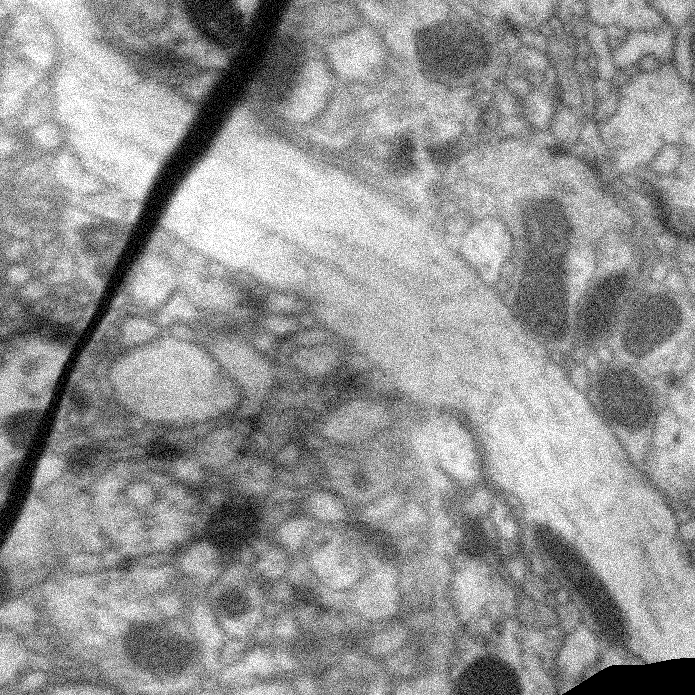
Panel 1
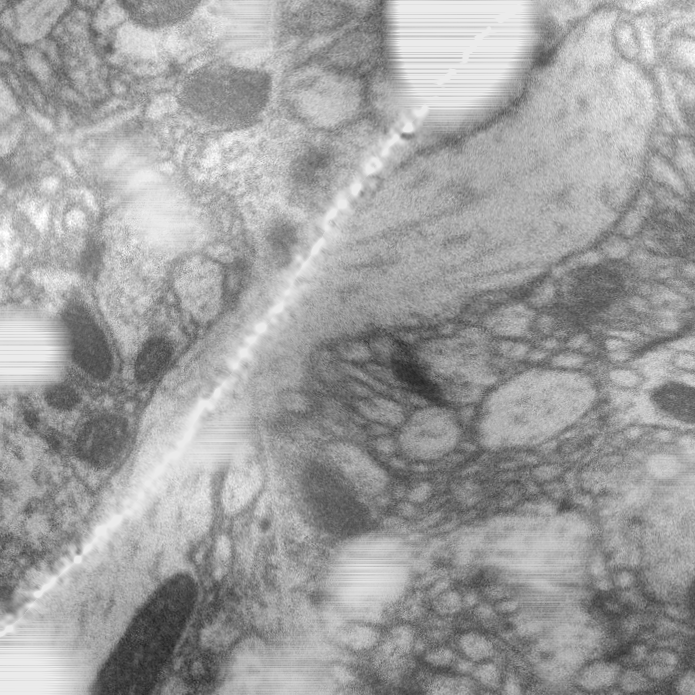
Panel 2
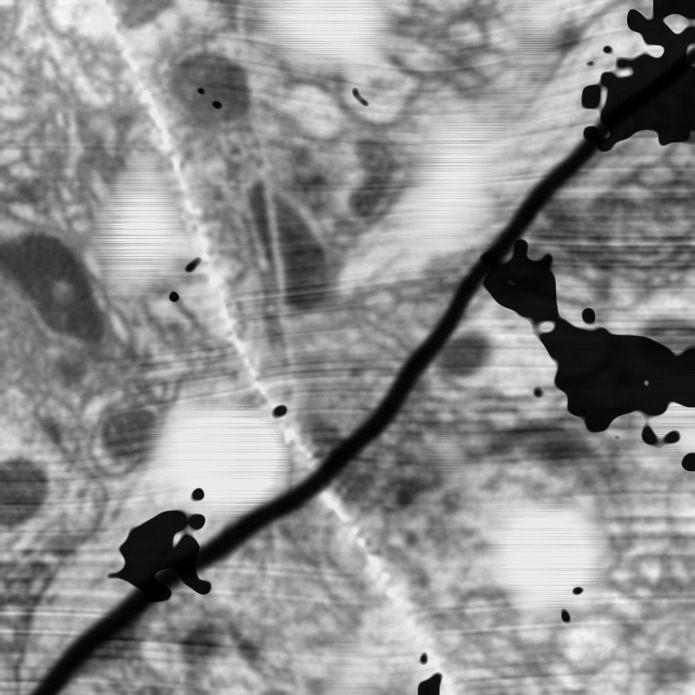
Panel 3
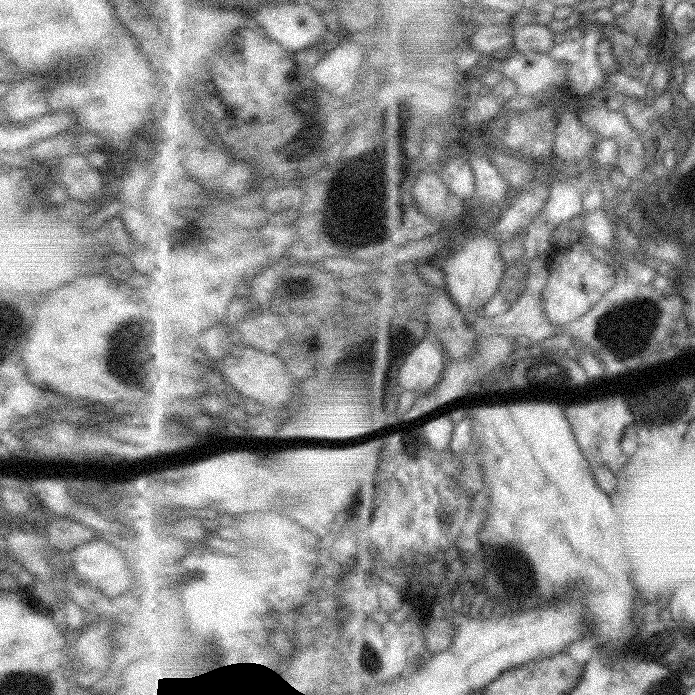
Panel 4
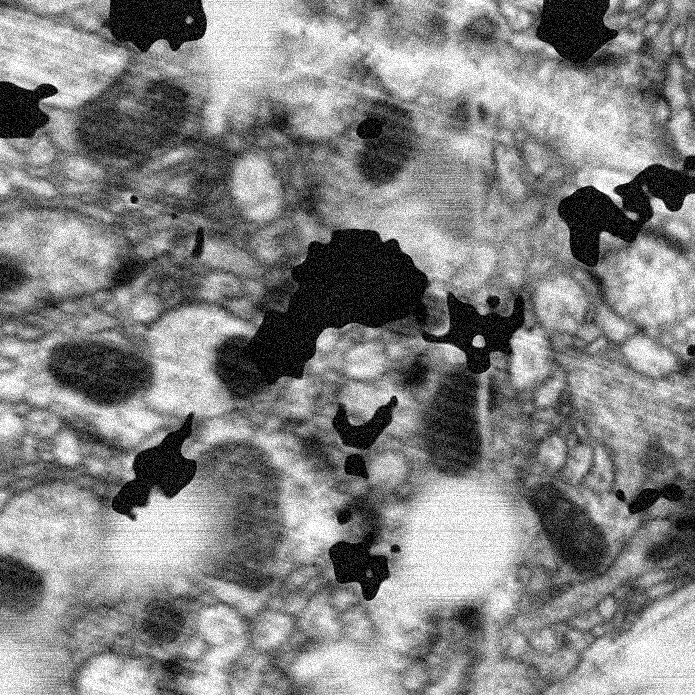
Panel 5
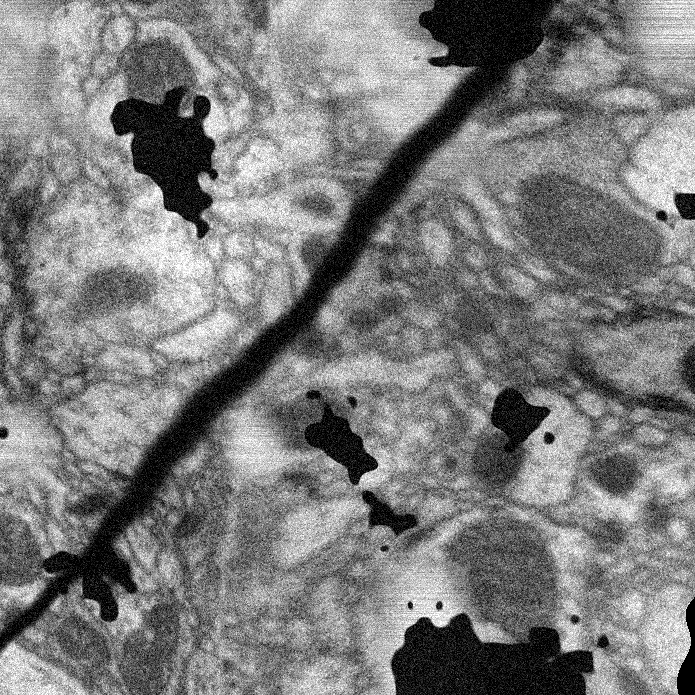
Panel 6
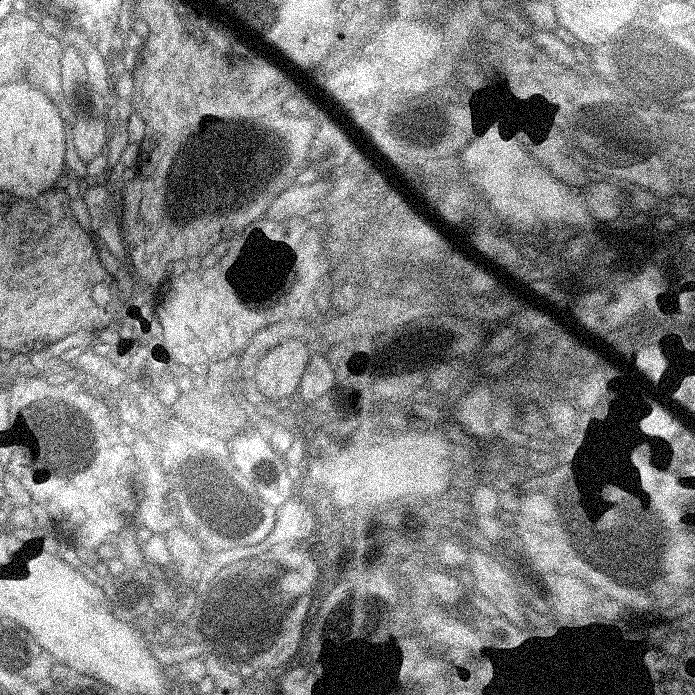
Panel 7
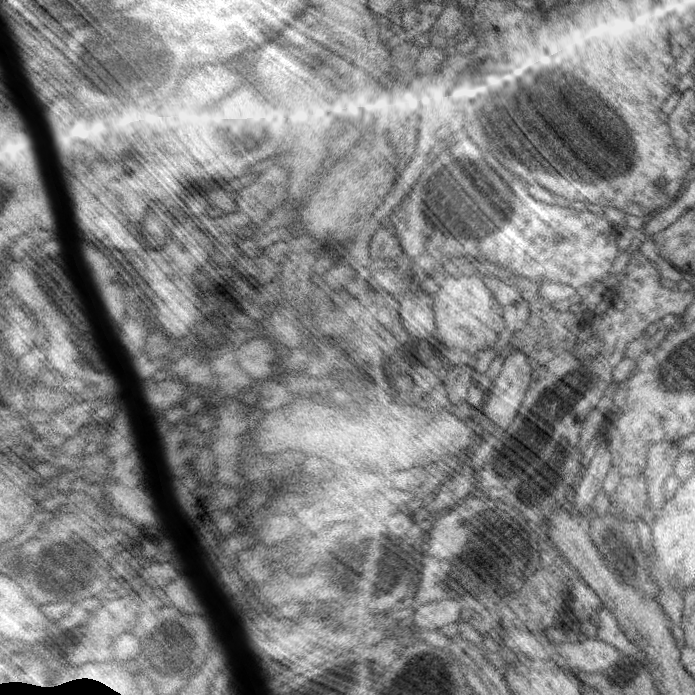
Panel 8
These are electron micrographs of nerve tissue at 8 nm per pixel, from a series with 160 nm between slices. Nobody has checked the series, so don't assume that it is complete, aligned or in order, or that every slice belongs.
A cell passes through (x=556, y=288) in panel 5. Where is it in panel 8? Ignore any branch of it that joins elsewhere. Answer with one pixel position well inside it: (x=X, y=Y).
(x=465, y=312)

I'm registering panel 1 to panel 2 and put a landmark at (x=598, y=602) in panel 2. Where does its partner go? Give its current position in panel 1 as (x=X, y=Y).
(x=108, y=584)

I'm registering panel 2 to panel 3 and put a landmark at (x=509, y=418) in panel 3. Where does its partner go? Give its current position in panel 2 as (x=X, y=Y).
(x=527, y=462)

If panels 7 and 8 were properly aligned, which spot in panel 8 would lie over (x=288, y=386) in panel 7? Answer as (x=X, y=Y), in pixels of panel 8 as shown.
(x=454, y=330)

